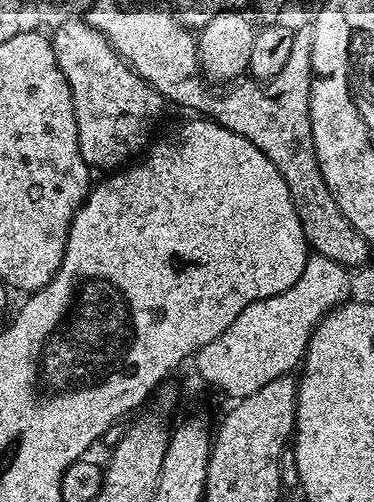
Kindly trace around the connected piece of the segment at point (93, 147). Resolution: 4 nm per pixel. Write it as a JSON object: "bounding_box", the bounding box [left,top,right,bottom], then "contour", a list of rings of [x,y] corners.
{"bounding_box":[50,16,166,172],"contour":[[[75,16],[69,17],[51,31],[50,37],[54,48],[54,60],[58,60],[58,68],[62,68],[62,76],[66,76],[66,84],[70,84],[74,120],[78,124],[78,148],[82,152],[82,160],[86,160],[89,168],[96,169],[97,166],[98,169],[104,170],[100,172],[112,172],[123,167],[153,141],[157,133],[156,121],[159,120],[160,113],[166,109],[163,96],[149,82],[142,80],[138,72],[131,70],[120,59],[118,52],[114,52],[106,36],[102,36],[102,32],[89,26],[87,21],[80,19],[79,22]]]}

